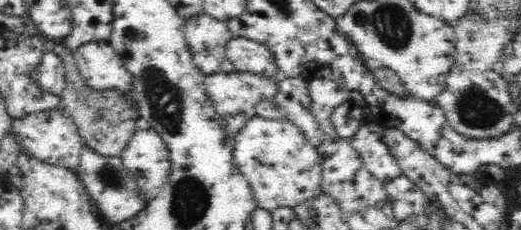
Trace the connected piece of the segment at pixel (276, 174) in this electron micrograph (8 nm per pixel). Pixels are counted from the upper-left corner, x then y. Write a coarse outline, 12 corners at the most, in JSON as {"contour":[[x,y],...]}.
{"contour":[[255,116],[233,160],[259,207],[323,193],[316,147],[289,120]]}

